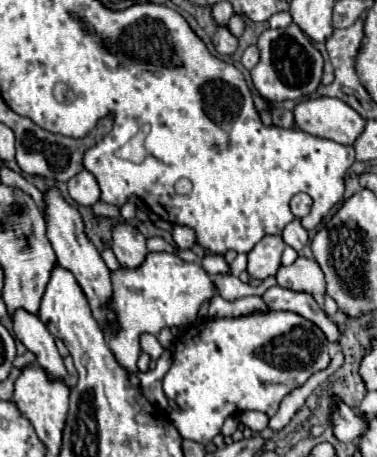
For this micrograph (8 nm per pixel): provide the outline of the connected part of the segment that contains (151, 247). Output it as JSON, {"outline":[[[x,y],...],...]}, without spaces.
{"outline":[[[152,237],[152,239],[148,239],[148,251],[150,253],[160,253],[160,251],[164,251],[164,253],[174,253],[174,247],[172,245],[168,245],[164,239],[160,239],[160,237]]]}

